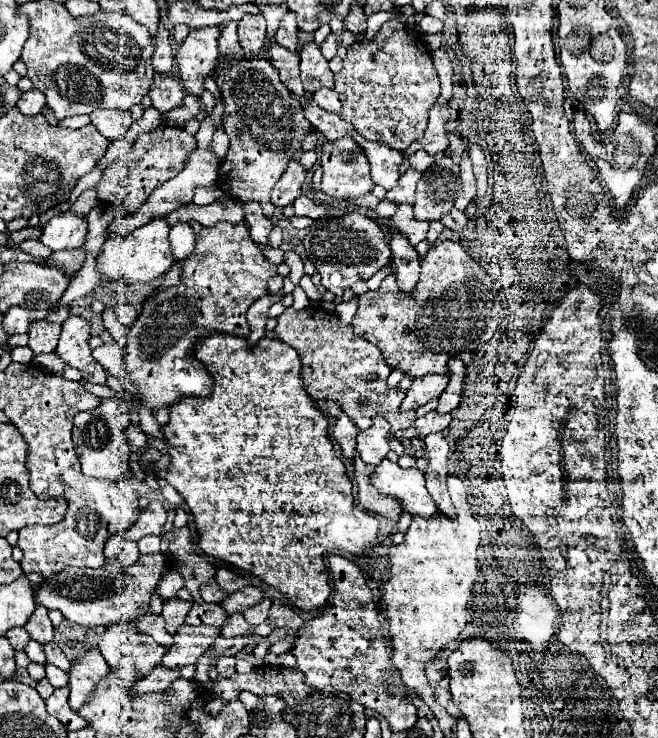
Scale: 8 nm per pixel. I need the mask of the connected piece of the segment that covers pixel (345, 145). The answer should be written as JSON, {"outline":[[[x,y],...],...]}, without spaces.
{"outline":[[[344,135],[336,141],[324,141],[320,149],[320,167],[324,171],[322,175],[322,191],[328,197],[334,199],[354,199],[364,193],[370,193],[374,189],[374,181],[370,179],[370,163],[364,153],[364,149],[350,137]]]}

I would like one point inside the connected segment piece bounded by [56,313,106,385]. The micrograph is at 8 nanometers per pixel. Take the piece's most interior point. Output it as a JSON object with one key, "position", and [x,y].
{"position":[73,347]}

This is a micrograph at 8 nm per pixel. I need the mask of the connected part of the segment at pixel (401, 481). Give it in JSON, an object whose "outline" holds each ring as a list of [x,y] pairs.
{"outline":[[[384,459],[372,473],[370,481],[380,493],[400,501],[412,515],[430,517],[436,513],[436,503],[424,485],[424,473],[416,467],[402,469],[398,463]]]}

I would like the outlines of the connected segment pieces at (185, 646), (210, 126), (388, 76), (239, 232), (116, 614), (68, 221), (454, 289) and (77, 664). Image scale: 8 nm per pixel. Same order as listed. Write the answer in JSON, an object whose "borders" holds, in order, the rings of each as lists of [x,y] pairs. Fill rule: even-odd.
{"borders":[[[[182,625],[174,633],[174,643],[162,657],[162,665],[166,669],[182,669],[184,665],[194,665],[196,659],[210,649],[220,629],[216,627],[192,627]]],[[[216,97],[216,105],[214,105],[212,113],[202,119],[200,131],[196,133],[198,147],[190,153],[190,157],[188,157],[188,161],[186,161],[186,167],[184,167],[176,177],[172,177],[170,181],[166,181],[164,185],[156,187],[154,193],[152,193],[152,197],[148,197],[148,199],[144,201],[144,205],[142,205],[136,213],[116,219],[116,221],[108,227],[110,235],[114,235],[114,237],[126,237],[126,235],[132,233],[136,227],[142,227],[142,225],[150,223],[154,217],[164,217],[166,213],[170,213],[170,211],[174,211],[174,209],[178,209],[178,207],[182,207],[182,205],[186,205],[186,203],[192,203],[194,191],[196,191],[198,187],[210,189],[210,187],[216,185],[220,161],[218,161],[216,153],[212,151],[212,137],[214,137],[214,133],[216,133],[216,127],[222,123],[222,115],[224,115],[224,101],[222,101],[222,97]]],[[[398,19],[386,21],[372,41],[348,47],[344,67],[334,75],[334,89],[346,95],[340,117],[368,141],[404,151],[418,141],[428,123],[428,109],[440,95],[440,81],[424,41],[410,37]]],[[[216,223],[214,227],[202,229],[196,235],[196,249],[190,257],[184,259],[182,283],[146,301],[140,317],[134,321],[132,329],[128,329],[124,369],[128,373],[128,379],[138,387],[140,403],[144,409],[156,413],[162,407],[170,407],[180,397],[210,395],[210,391],[214,389],[214,381],[212,381],[212,375],[206,371],[206,367],[194,357],[196,341],[214,333],[248,337],[250,329],[246,321],[246,311],[258,297],[268,293],[268,279],[272,279],[274,275],[276,275],[276,265],[264,261],[258,245],[248,237],[248,229],[244,223],[238,223],[238,225]]],[[[140,555],[130,567],[104,565],[100,569],[62,569],[52,577],[46,577],[36,589],[34,601],[46,609],[60,609],[60,613],[78,625],[98,627],[128,621],[142,615],[150,603],[150,591],[158,585],[164,567],[164,555]]],[[[68,211],[60,213],[44,225],[40,241],[52,251],[80,249],[86,241],[86,219],[76,217]]],[[[438,241],[420,260],[420,266],[418,285],[412,293],[402,293],[396,287],[394,275],[388,275],[378,291],[366,291],[358,297],[358,313],[352,321],[354,333],[374,343],[392,369],[402,369],[402,373],[412,379],[428,373],[444,373],[446,363],[454,353],[474,353],[480,345],[496,341],[496,325],[492,325],[492,285],[484,285],[488,273],[458,241]]],[[[92,649],[78,657],[72,663],[72,673],[70,673],[70,707],[78,713],[80,707],[88,701],[88,697],[94,693],[96,685],[110,673],[104,657],[100,655],[98,649]]]]}

